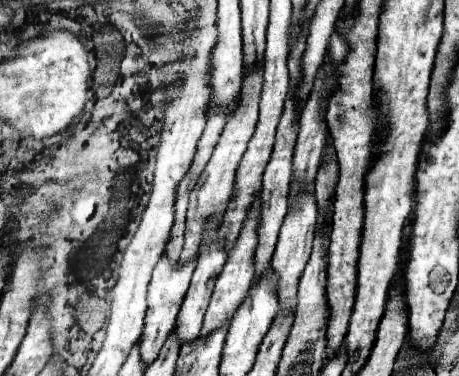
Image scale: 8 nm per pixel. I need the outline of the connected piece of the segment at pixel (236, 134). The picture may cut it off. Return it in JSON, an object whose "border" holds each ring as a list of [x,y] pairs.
{"border":[[[255,62],[253,68],[245,68],[243,76],[243,88],[239,98],[239,108],[235,114],[227,120],[219,142],[213,150],[213,156],[209,158],[203,174],[199,176],[195,188],[191,190],[189,198],[189,210],[187,210],[187,230],[185,230],[185,246],[181,256],[191,256],[191,252],[199,252],[201,246],[201,234],[205,230],[205,222],[211,216],[211,212],[225,212],[227,200],[231,198],[231,188],[235,184],[235,172],[241,162],[243,152],[247,150],[247,144],[255,132],[257,120],[259,120],[259,98],[261,98],[261,86],[263,86],[263,64]]]}

